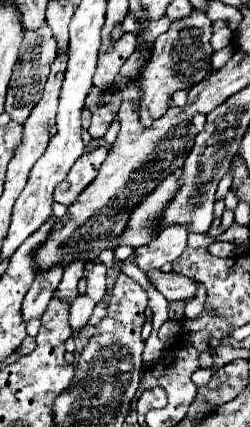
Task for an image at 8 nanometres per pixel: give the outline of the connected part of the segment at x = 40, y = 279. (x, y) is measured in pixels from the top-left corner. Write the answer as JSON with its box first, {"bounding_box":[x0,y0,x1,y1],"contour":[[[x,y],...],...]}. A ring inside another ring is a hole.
{"bounding_box":[22,267,62,323],"contour":[[[52,267],[48,271],[40,271],[30,287],[30,291],[26,293],[24,301],[22,301],[22,319],[24,323],[28,323],[30,319],[42,317],[42,313],[46,311],[54,289],[58,287],[60,279],[62,279],[62,267]]]}

